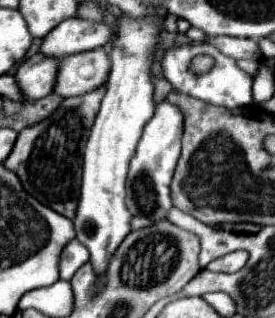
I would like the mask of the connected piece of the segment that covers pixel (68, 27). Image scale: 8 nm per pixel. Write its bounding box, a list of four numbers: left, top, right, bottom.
[40,17,110,58]

